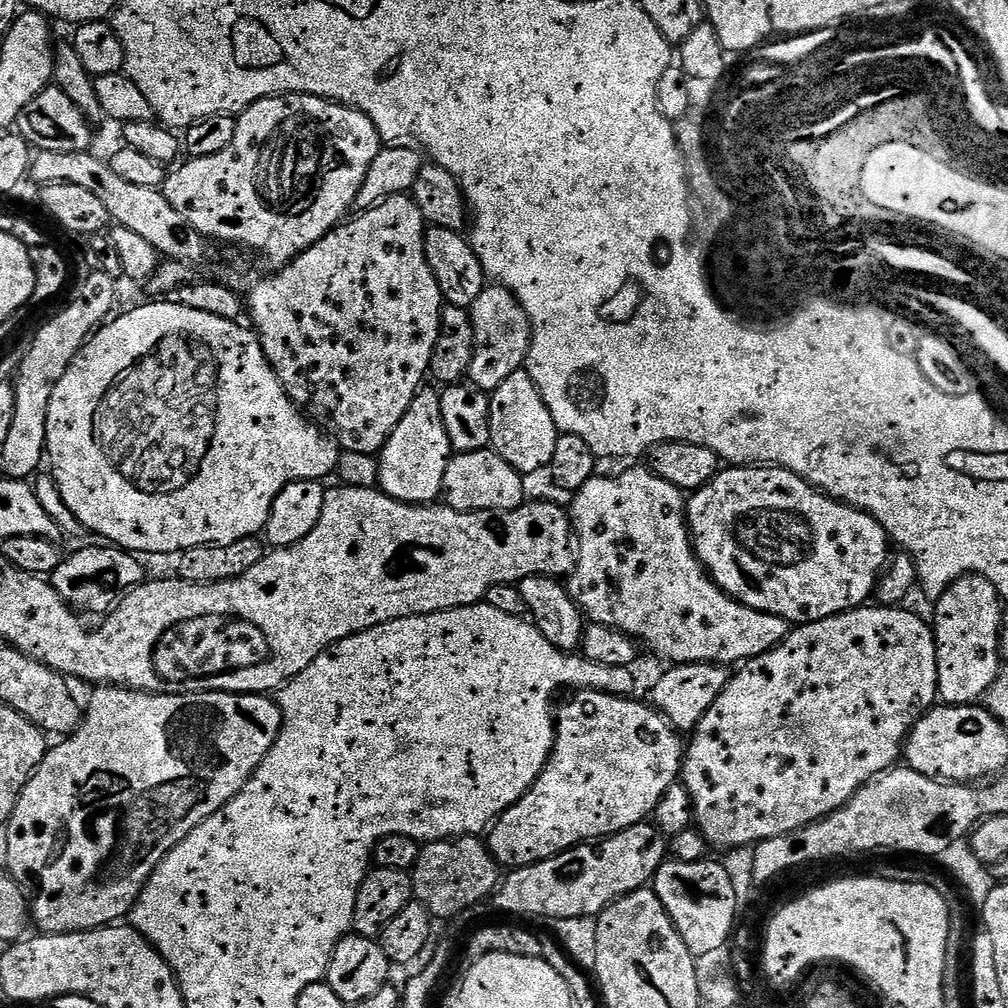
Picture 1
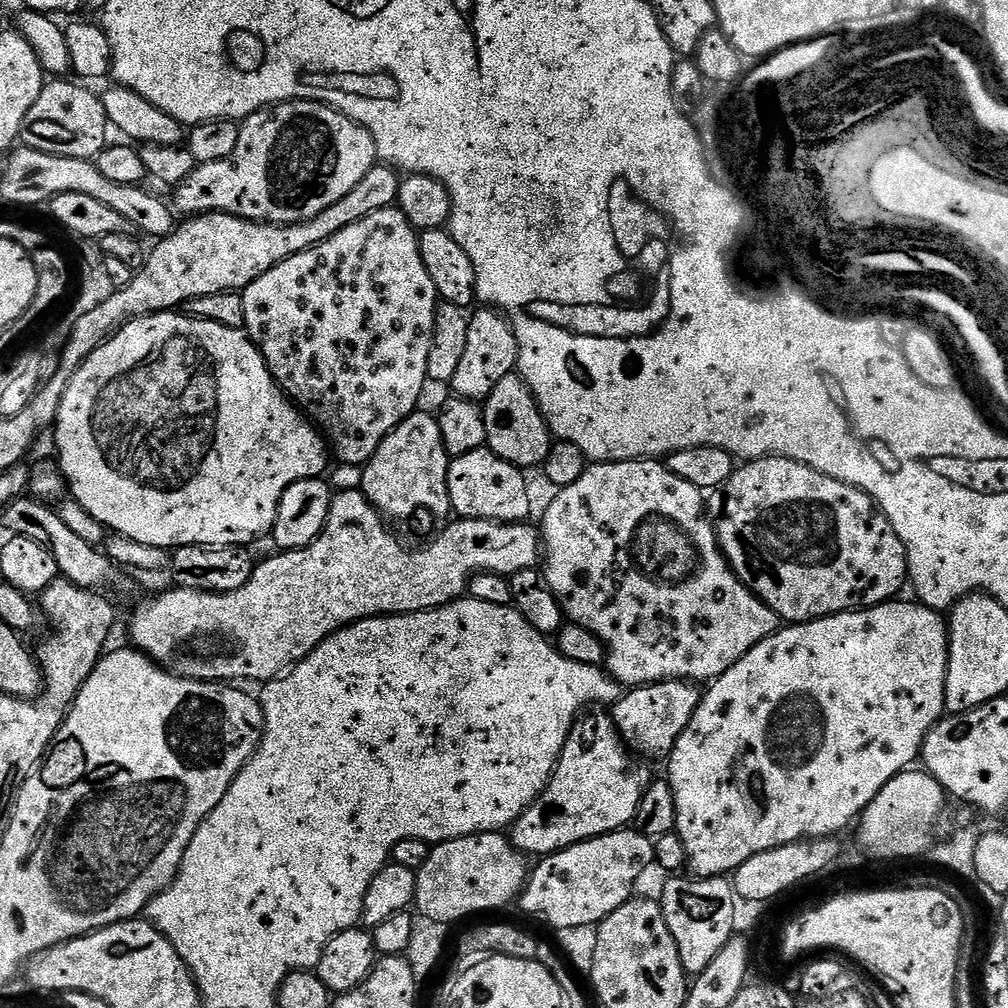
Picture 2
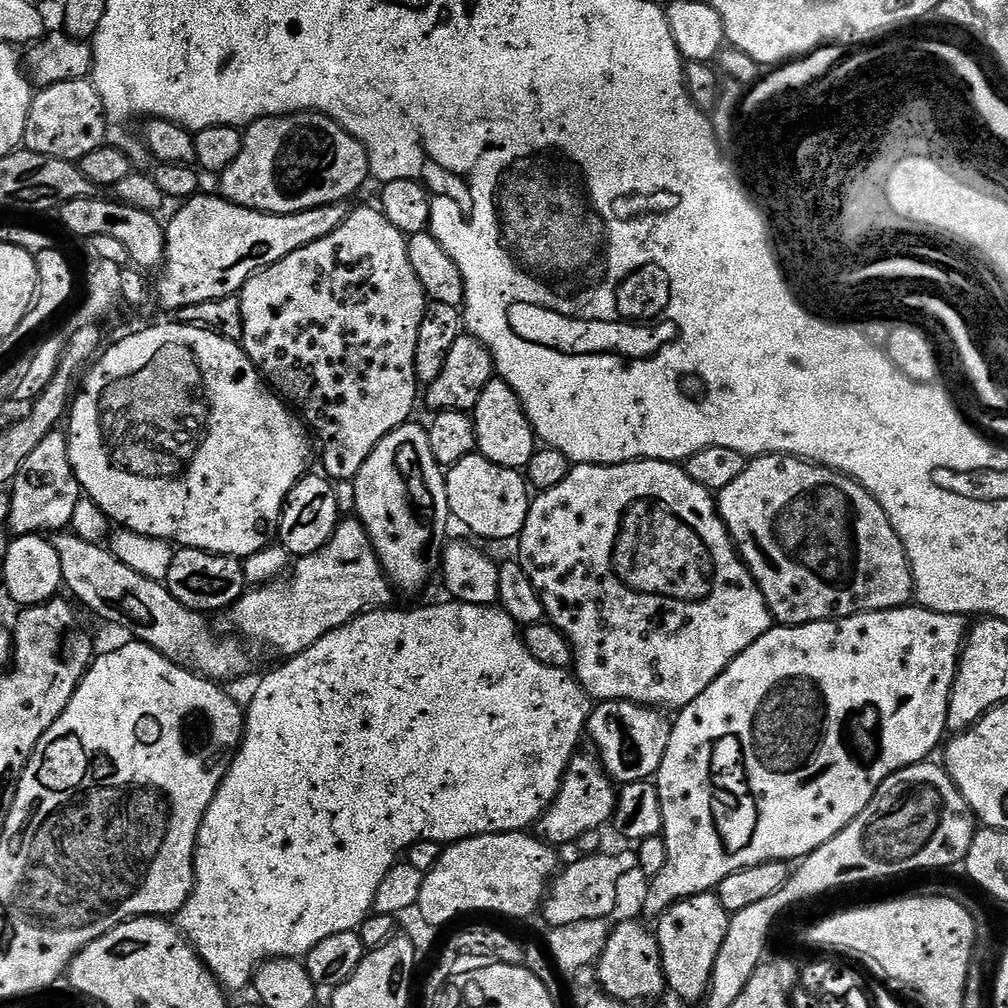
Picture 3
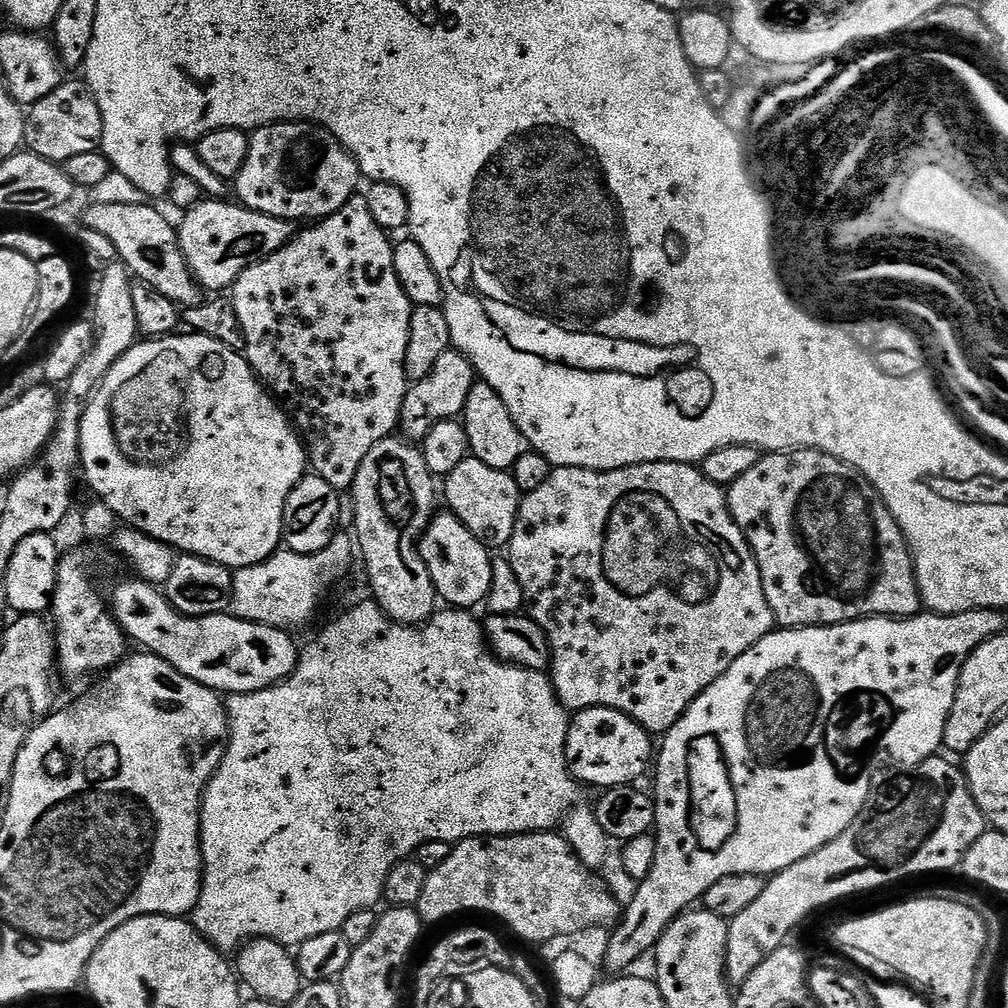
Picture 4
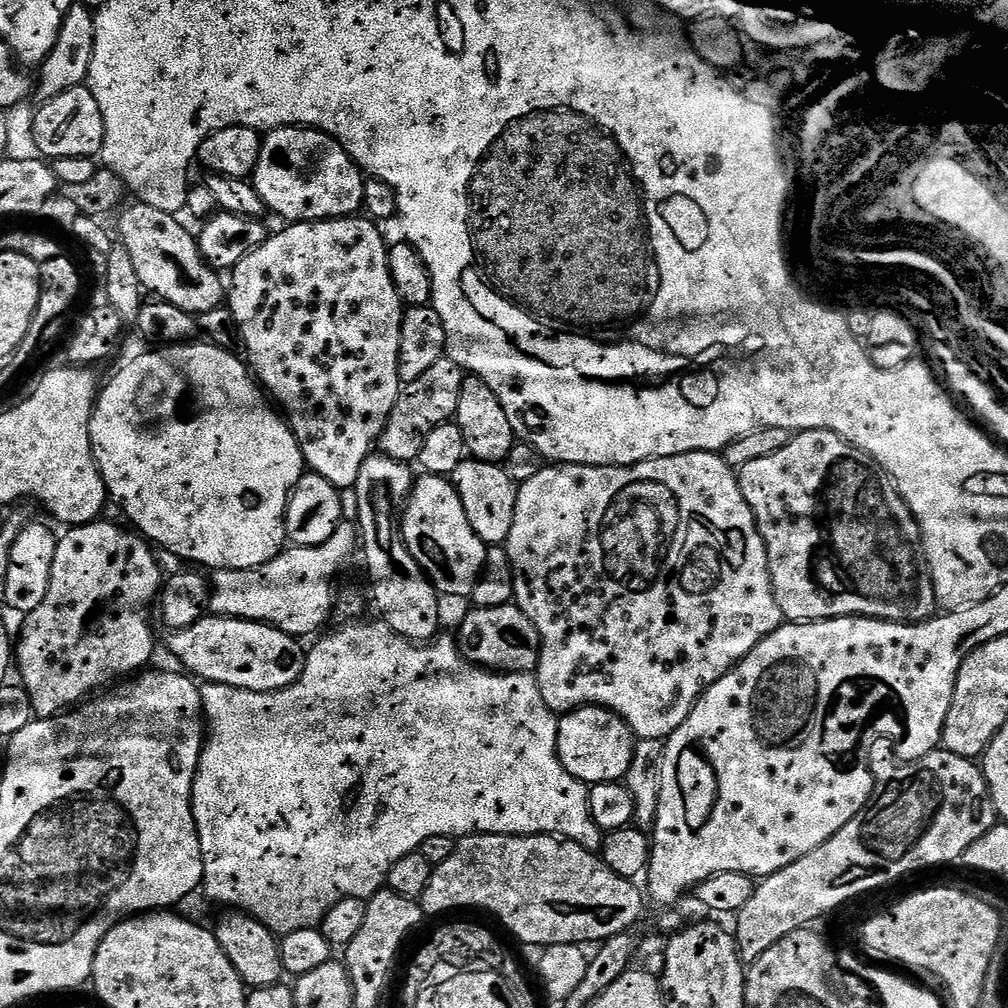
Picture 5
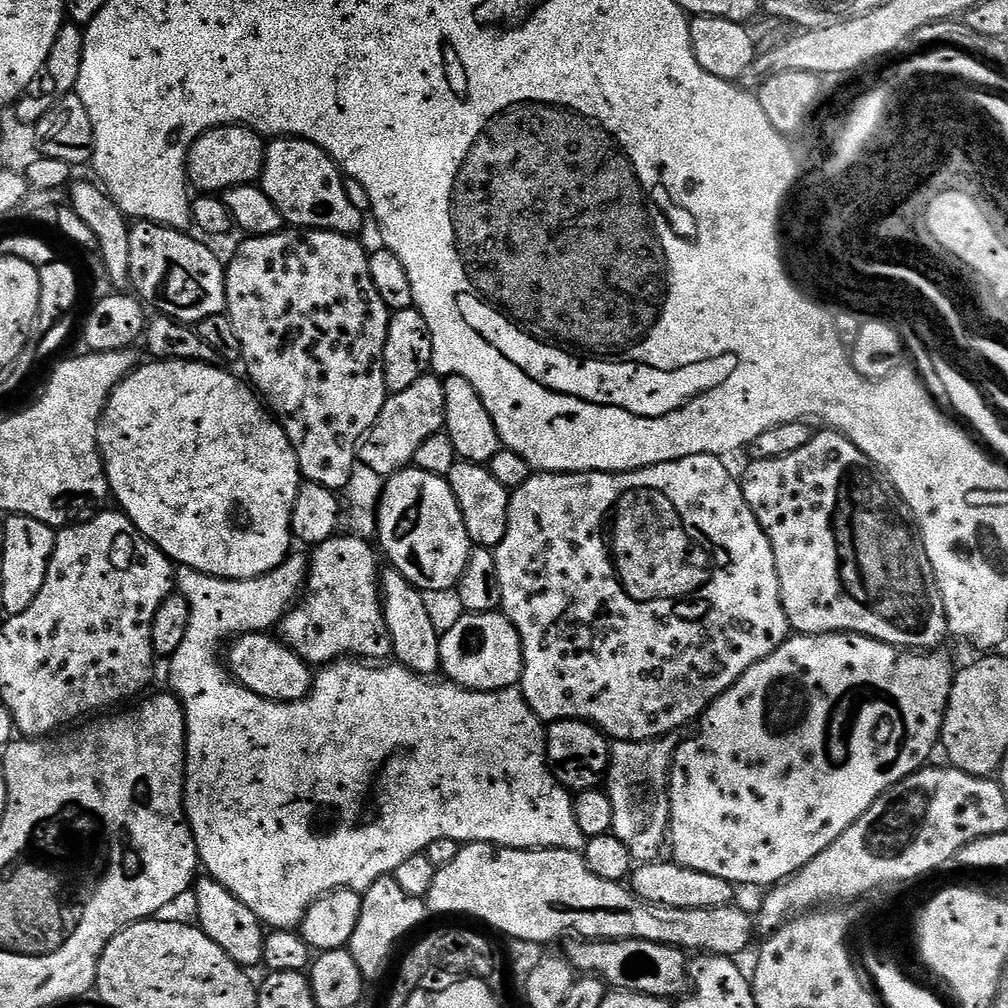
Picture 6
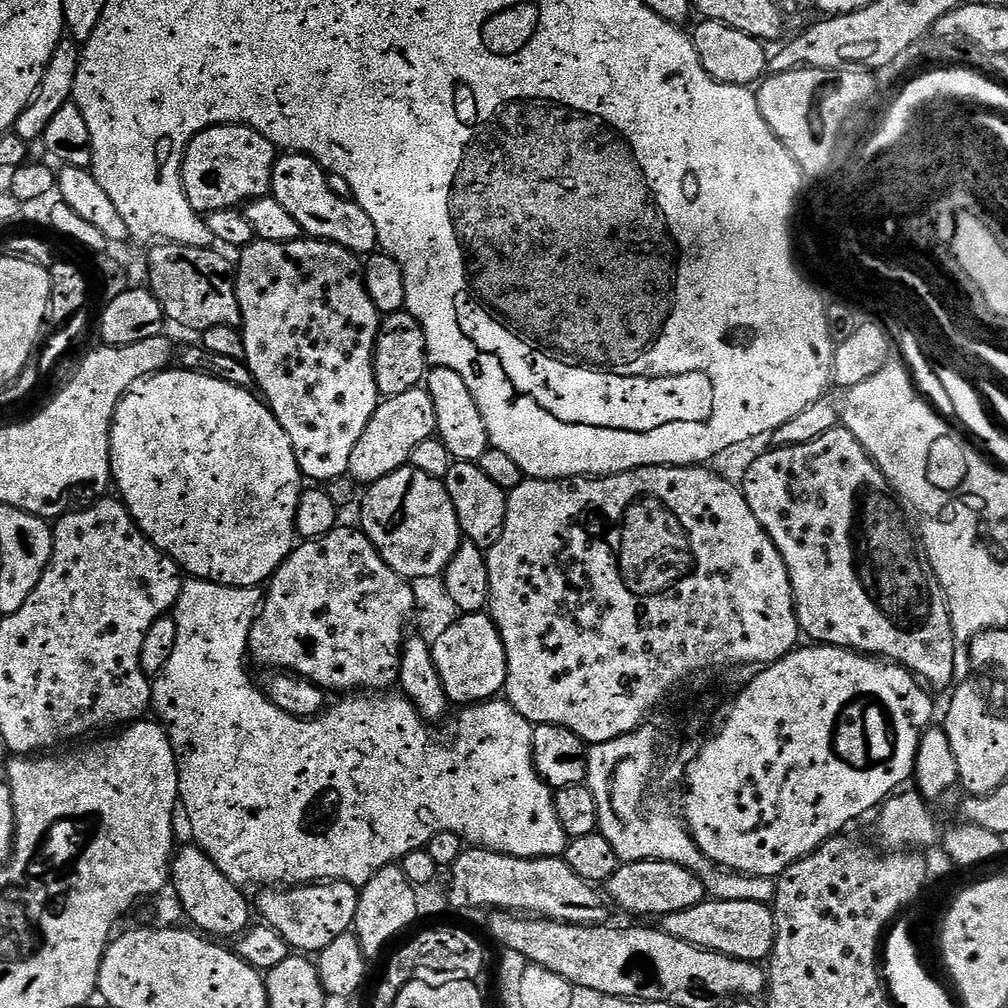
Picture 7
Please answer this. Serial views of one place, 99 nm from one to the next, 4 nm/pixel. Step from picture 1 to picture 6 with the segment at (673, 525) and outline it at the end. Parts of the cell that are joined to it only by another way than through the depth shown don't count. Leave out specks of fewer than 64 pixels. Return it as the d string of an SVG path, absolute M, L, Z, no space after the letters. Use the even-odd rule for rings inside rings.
M703 452L703 453L702 453L702 454L698 454L698 455L697 455L697 456L687 456L687 457L686 457L686 458L682 458L682 459L681 459L681 460L671 460L671 461L670 461L670 462L666 462L666 463L665 463L665 464L656 464L656 465L655 465L655 466L654 466L654 467L650 467L650 468L637 468L637 469L636 469L636 471L635 471L635 472L536 472L536 473L535 473L535 474L534 474L534 475L533 475L533 476L531 476L531 478L530 478L530 479L528 479L528 480L527 480L527 481L526 481L526 482L525 482L525 483L524 483L524 484L523 484L523 486L521 486L521 488L517 488L517 489L515 489L515 491L513 491L513 492L512 492L512 493L511 493L511 495L509 495L509 497L508 497L508 525L507 525L507 526L506 526L506 538L502 538L502 542L501 542L501 543L500 543L500 544L499 544L499 546L498 546L498 547L496 547L496 548L495 548L495 549L494 549L494 555L495 555L495 557L496 557L496 565L497 565L497 566L498 566L498 586L499 586L499 587L500 587L500 589L501 589L501 590L502 590L502 598L501 598L501 599L500 599L500 608L501 608L501 609L502 609L502 611L503 611L503 613L504 613L504 616L505 616L505 618L506 618L506 619L507 619L507 620L509 620L509 621L510 621L510 623L511 623L511 624L512 624L512 625L513 625L513 626L514 626L514 630L518 630L518 634L519 634L519 635L520 635L520 641L521 641L521 642L522 642L522 654L523 654L523 655L524 655L524 669L523 669L523 670L522 670L522 674L521 674L521 675L520 675L520 682L519 682L519 685L518 685L518 690L519 690L519 691L520 691L520 692L521 692L521 694L522 694L522 695L523 695L523 696L524 696L524 697L525 697L525 698L526 698L526 702L527 702L527 703L528 703L528 705L529 705L529 706L530 706L530 710L534 710L534 714L535 714L535 715L536 715L536 716L537 716L537 717L538 717L538 719L539 719L539 720L540 720L540 721L542 721L542 722L551 722L551 721L553 721L553 720L586 720L586 721L588 721L588 723L589 723L589 724L594 724L594 725L596 725L596 727L597 727L597 728L599 728L599 729L601 729L601 730L602 730L602 731L603 731L603 733L604 733L604 735L605 735L605 736L607 736L607 737L609 737L609 738L611 738L611 739L612 739L612 740L613 740L613 741L645 741L645 740L656 740L656 739L658 739L658 738L660 738L660 737L663 737L663 736L670 736L670 735L673 735L673 733L675 733L675 732L676 732L676 731L677 731L677 730L678 730L678 729L675 729L675 728L684 728L684 727L686 727L686 726L687 726L687 724L688 724L688 723L690 723L690 722L691 722L691 720L692 720L692 723L693 723L693 722L696 722L696 721L699 721L699 719L700 719L700 717L701 717L701 716L703 716L703 714L704 714L704 711L706 711L706 709L707 709L707 708L708 708L708 707L710 707L710 706L711 706L711 704L713 704L713 702L714 702L714 701L716 701L716 699L717 699L717 698L718 698L718 697L719 697L719 696L721 696L721 695L722 695L722 694L723 694L723 692L724 692L724 691L725 691L725 690L727 690L727 688L729 688L729 687L730 687L730 686L734 686L734 682L738 682L738 678L742 678L742 674L746 674L746 670L750 670L750 666L754 666L754 665L755 665L755 664L757 664L757 662L758 662L758 661L760 661L760 660L765 660L765 658L766 658L766 657L767 657L767 656L769 656L769 655L770 655L770 654L774 654L774 650L778 650L778 646L782 646L782 645L783 645L783 644L784 644L784 641L785 641L785 640L787 640L787 639L788 639L788 637L789 637L789 635L790 635L790 625L789 625L789 622L788 622L788 615L787 615L787 614L786 614L786 610L785 610L785 609L784 609L784 607L783 607L783 606L782 606L782 598L781 598L781 597L780 597L780 579L779 579L779 578L778 578L778 570L777 570L777 569L776 569L776 563L775 563L775 562L774 562L774 550L773 550L773 549L772 549L772 547L771 547L771 546L770 546L770 538L766 538L766 534L765 534L765 533L764 533L764 531L763 531L763 530L762 530L762 526L761 526L761 525L760 525L760 523L759 523L759 522L758 522L758 518L754 518L754 510L750 510L750 506L749 506L749 505L748 505L748 503L747 503L747 502L746 502L746 498L745 498L745 497L744 497L744 492L743 492L743 491L742 491L742 489L740 489L740 480L739 480L739 479L737 479L737 477L735 477L735 478L734 478L734 477L732 477L732 472L731 472L731 470L730 470L730 469L728 469L728 468L727 468L727 466L726 466L726 465L724 465L724 464L723 464L723 463L724 463L724 462L725 462L725 461L724 461L724 460L723 460L723 459L721 459L721 457L719 457L719 456L709 456L709 455L708 455L708 453L706 453L706 452ZM644 494L646 494L646 496L648 496L648 504L650 504L650 508L646 508L646 506L648 506L648 504L644 504L644 506L640 506L640 504L642 504L642 502L640 502L640 498L642 498L642 496L644 496ZM652 496L664 496L664 498L666 498L666 500L668 500L668 508L670 508L670 510L668 510L668 512L666 512L666 514L670 514L670 512L672 512L672 520L674 520L674 516L676 516L676 520L678 520L678 526L680 526L680 534L682 534L682 538L684 538L684 542L686 542L686 550L684 550L684 560L682 560L682 572L684 572L684 576L682 576L682 578L678 578L678 580L676 580L676 582L688 582L688 584L686 584L686 592L692 592L692 594L674 594L674 596L656 596L656 594L640 594L640 592L644 592L644 588L642 588L642 582L646 582L646 574L648 574L648 572L650 572L650 564L652 564L652 570L654 570L654 550L652 550L652 548L650 548L650 542L648 542L648 540L646 540L646 528L654 528L654 526L656 526L656 528L658 528L658 512L660 512L660 510L658 510L658 508L656 508L656 504L660 504L660 502L662 502L662 500L658 500L658 502L656 502L656 500L654 500L654 498L652 498ZM640 508L642 508L642 510L648 510L648 512L650 512L650 514L648 514L648 518L652 518L652 514L654 514L654 516L656 516L656 524L650 524L650 522L652 522L652 520L648 520L648 524L646 524L646 516L644 516L644 514L640 514L640 512L638 512L638 510L640 510ZM610 546L612 546L612 548L614 548L614 550L616 550L616 558L610 558L610 554L608 554L608 548L610 548Z

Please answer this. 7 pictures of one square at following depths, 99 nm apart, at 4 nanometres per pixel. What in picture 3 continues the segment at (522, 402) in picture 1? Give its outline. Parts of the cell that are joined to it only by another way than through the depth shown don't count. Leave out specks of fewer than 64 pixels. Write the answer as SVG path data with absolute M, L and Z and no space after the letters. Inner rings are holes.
M493 378L482 390L482 394L478 394L478 402L470 415L474 422L479 455L498 466L517 470L527 469L530 458L538 447L536 431L533 430L528 415L524 413L518 394L514 394L514 390L506 381Z

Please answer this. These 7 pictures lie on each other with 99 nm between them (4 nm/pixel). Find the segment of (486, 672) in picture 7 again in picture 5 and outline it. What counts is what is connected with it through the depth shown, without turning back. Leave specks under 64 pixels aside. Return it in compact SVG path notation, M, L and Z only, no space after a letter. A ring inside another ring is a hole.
M515 603L497 608L473 607L454 636L456 647L469 664L500 674L528 674L535 669L540 650L540 636Z

